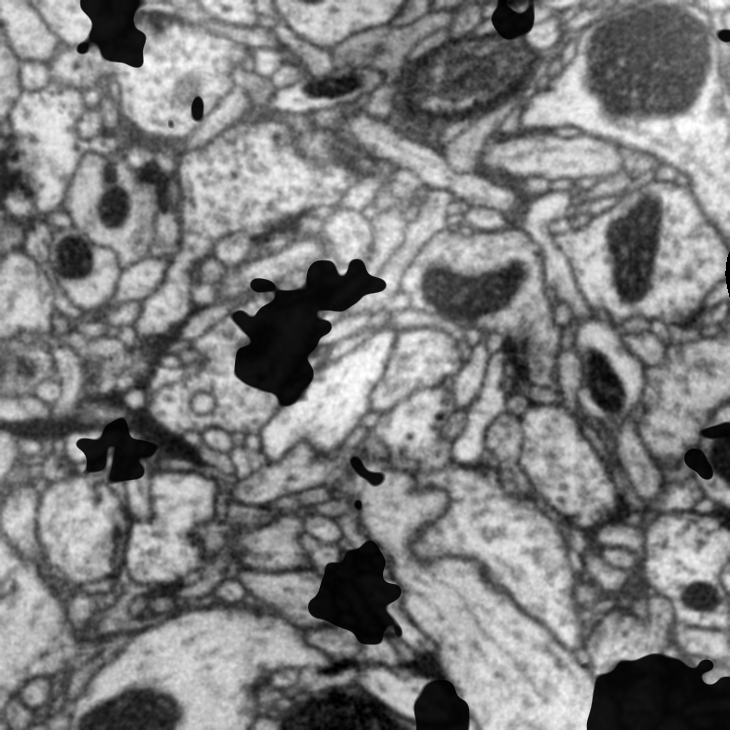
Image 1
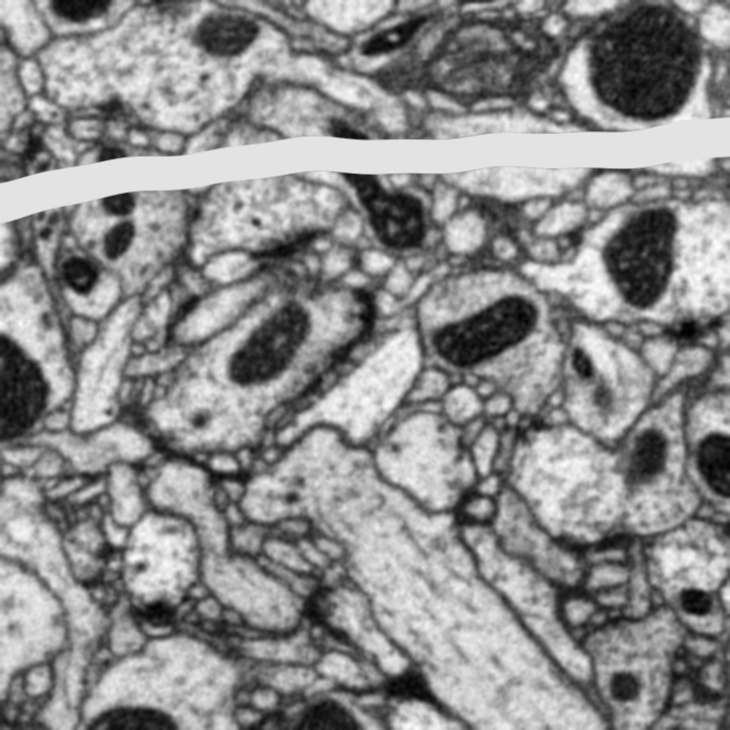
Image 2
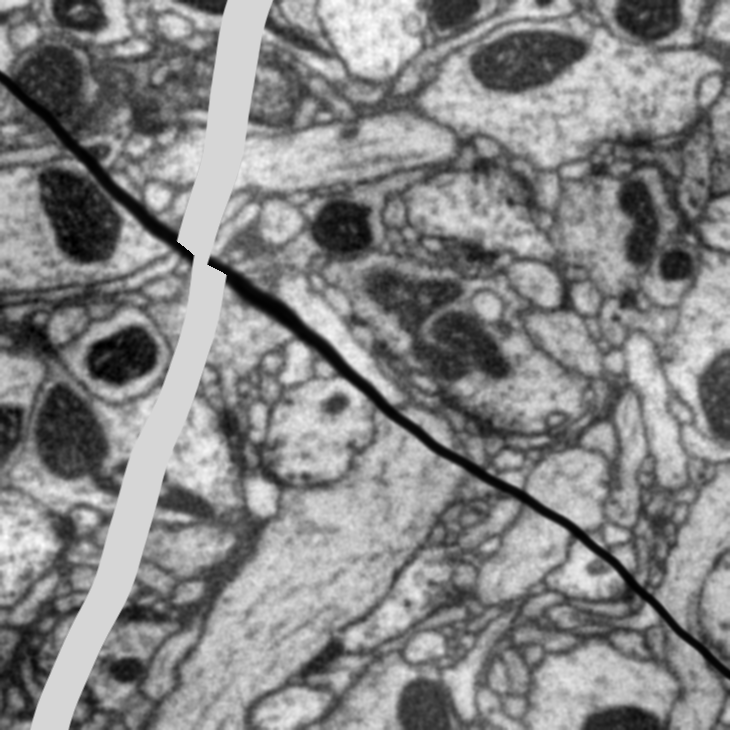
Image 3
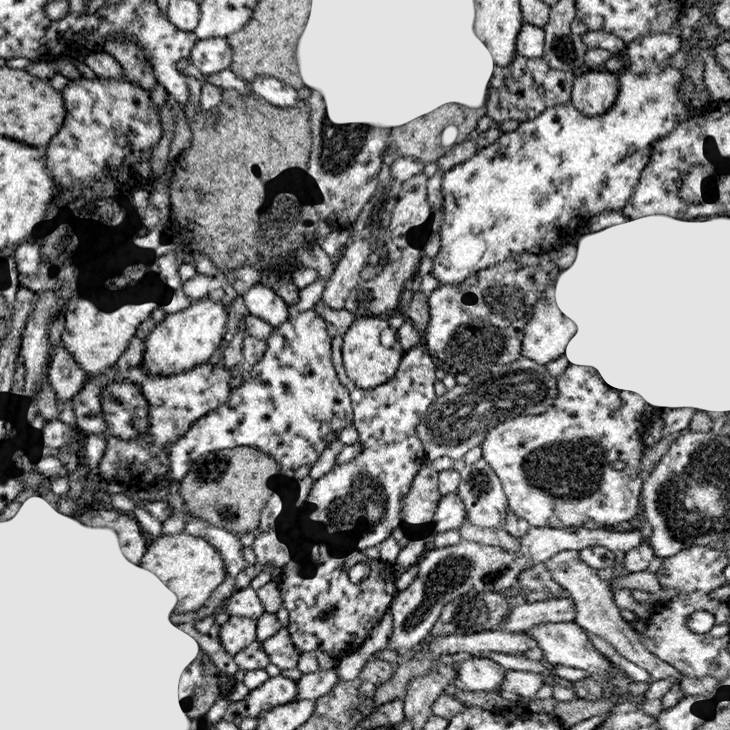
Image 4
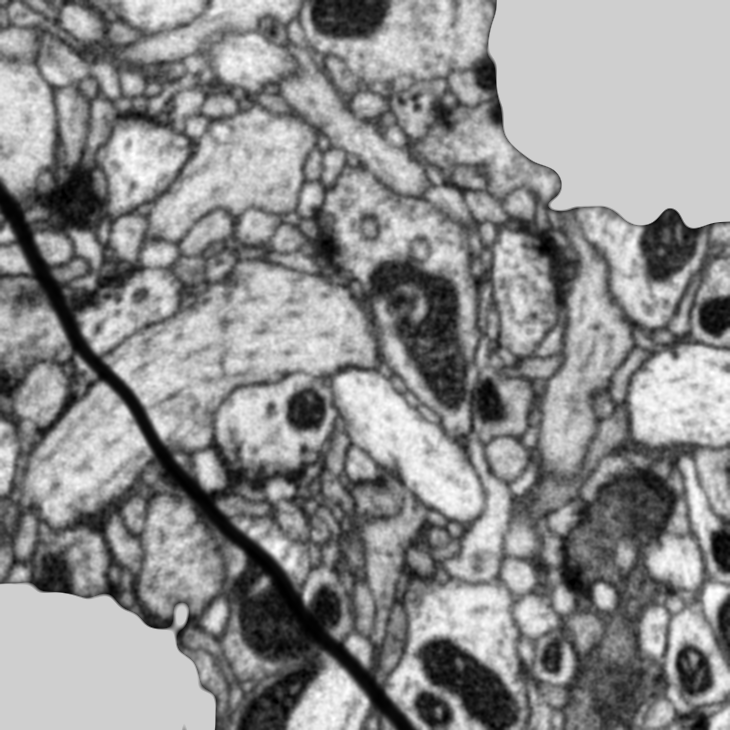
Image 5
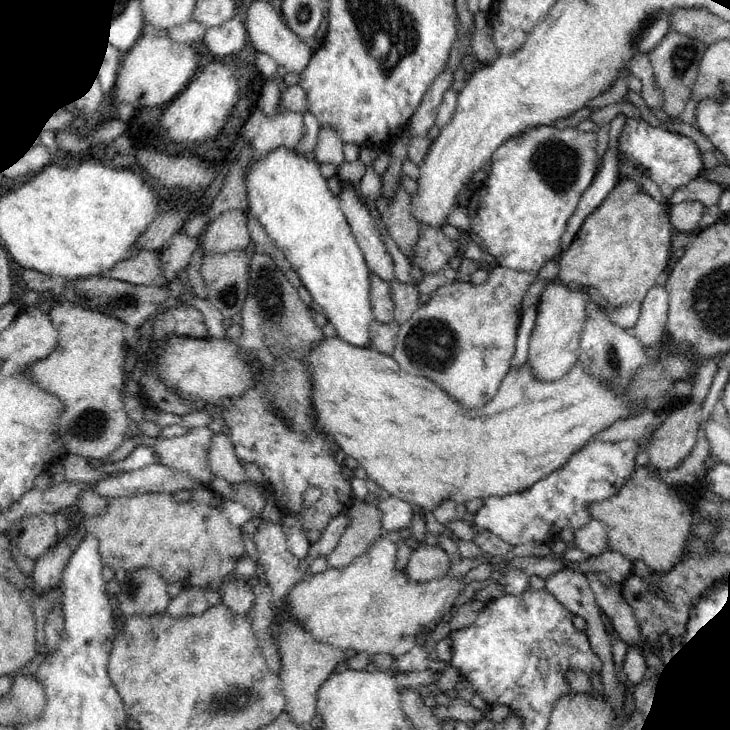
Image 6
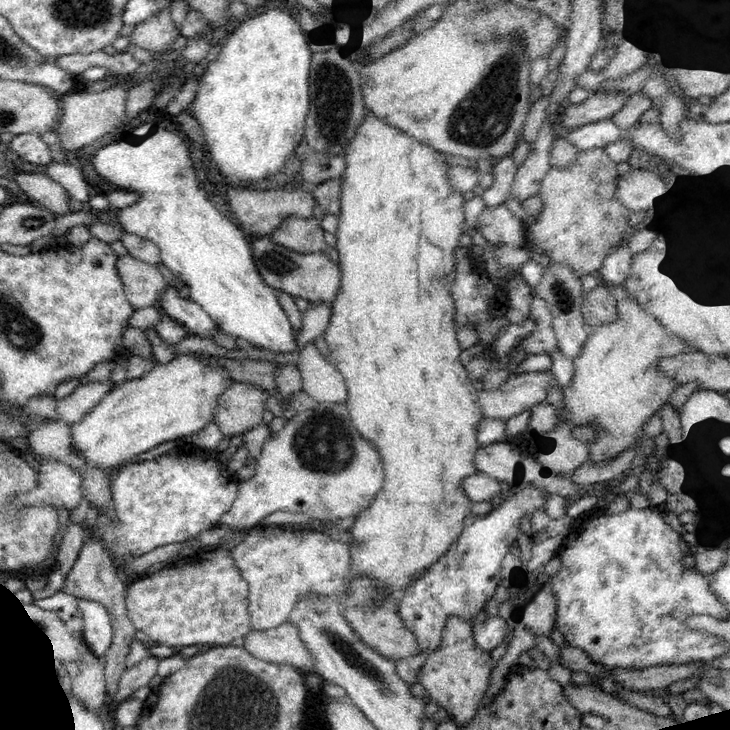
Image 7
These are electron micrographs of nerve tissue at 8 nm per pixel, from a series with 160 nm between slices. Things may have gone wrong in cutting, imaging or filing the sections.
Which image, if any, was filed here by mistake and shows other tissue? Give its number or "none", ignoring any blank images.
4

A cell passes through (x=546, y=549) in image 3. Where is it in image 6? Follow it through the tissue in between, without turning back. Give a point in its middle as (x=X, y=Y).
(x=369, y=607)

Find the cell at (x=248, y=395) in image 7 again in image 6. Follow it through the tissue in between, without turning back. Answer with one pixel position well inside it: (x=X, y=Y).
(x=434, y=251)

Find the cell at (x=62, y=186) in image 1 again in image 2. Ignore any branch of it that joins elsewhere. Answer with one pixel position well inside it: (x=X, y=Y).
(x=54, y=139)

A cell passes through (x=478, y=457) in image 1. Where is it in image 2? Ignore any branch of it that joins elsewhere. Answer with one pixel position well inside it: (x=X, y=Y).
(x=484, y=449)

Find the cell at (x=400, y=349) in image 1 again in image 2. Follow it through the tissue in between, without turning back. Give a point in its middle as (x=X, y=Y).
(x=432, y=383)

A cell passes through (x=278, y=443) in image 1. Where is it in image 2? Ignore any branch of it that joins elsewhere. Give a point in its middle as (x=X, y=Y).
(x=355, y=407)

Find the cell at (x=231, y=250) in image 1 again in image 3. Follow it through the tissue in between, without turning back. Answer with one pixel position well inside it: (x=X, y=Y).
(x=547, y=289)

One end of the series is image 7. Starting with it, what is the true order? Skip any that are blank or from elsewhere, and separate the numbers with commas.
7, 6, 5, 3, 2, 1

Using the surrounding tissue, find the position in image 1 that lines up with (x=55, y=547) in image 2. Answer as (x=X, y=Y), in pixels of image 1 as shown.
(x=56, y=531)

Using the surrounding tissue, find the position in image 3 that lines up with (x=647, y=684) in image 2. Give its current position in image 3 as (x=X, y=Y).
(x=102, y=670)

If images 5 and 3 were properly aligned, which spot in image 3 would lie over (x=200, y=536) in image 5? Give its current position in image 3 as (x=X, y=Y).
(x=183, y=535)

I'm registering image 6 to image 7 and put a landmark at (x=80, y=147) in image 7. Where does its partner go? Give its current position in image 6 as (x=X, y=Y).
(x=208, y=52)

